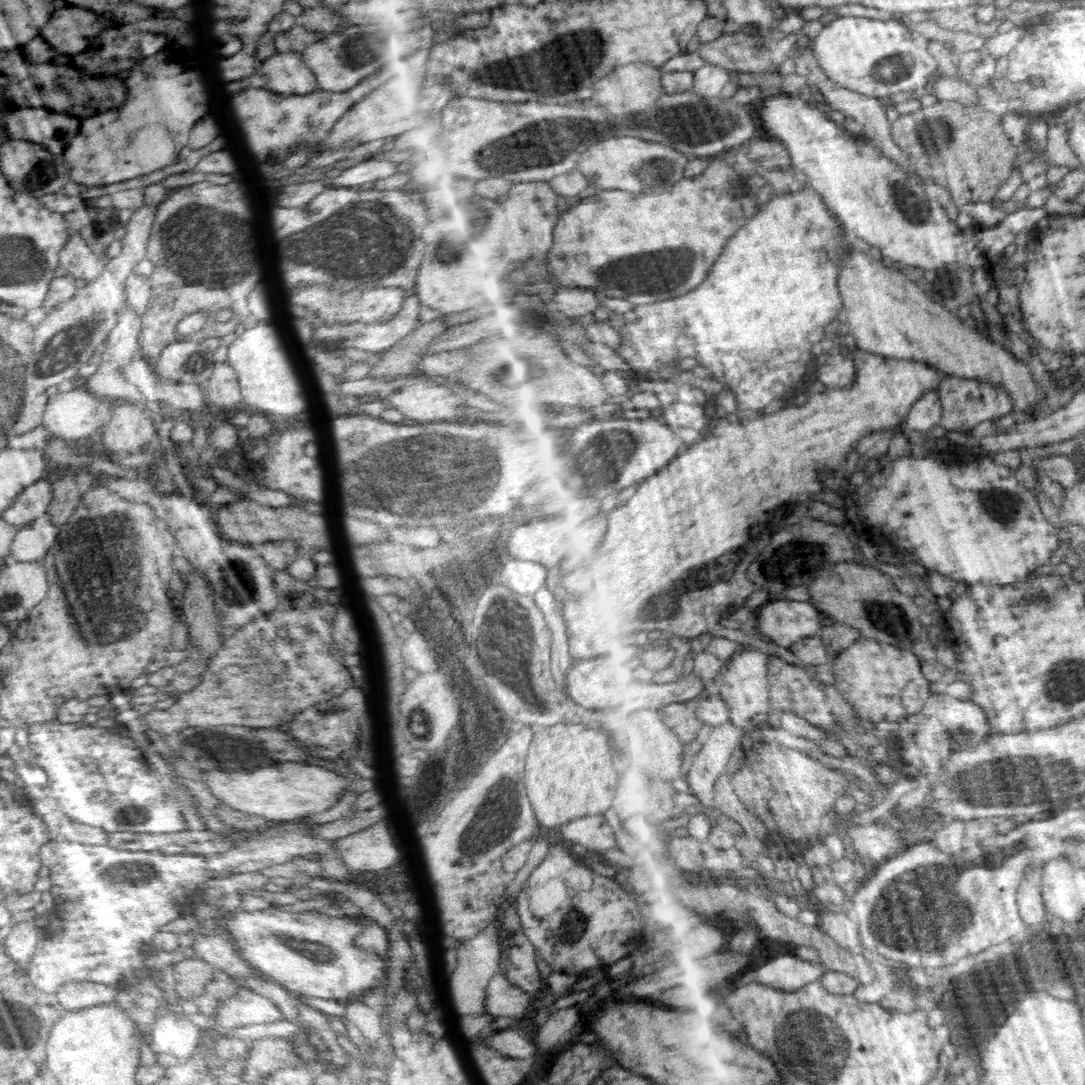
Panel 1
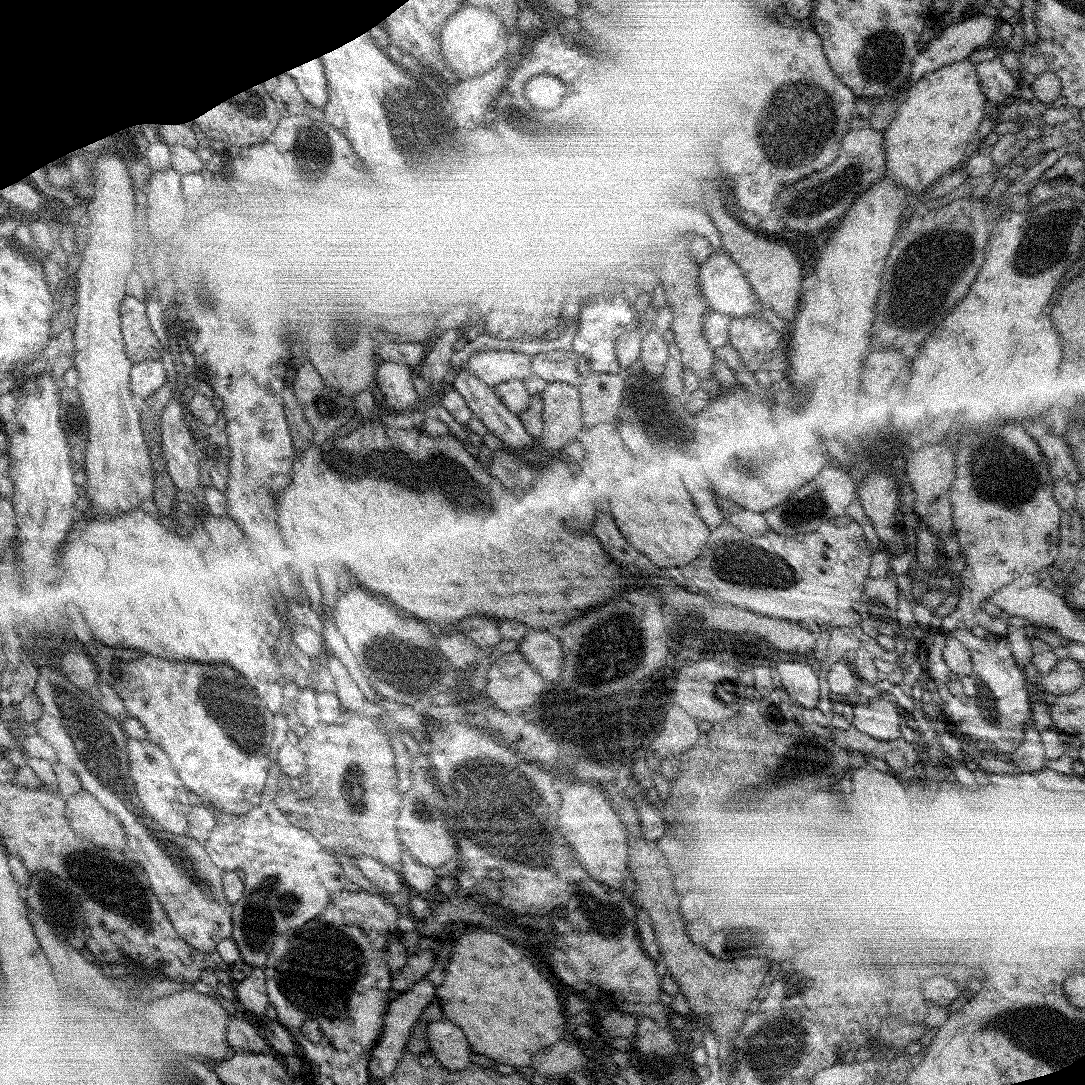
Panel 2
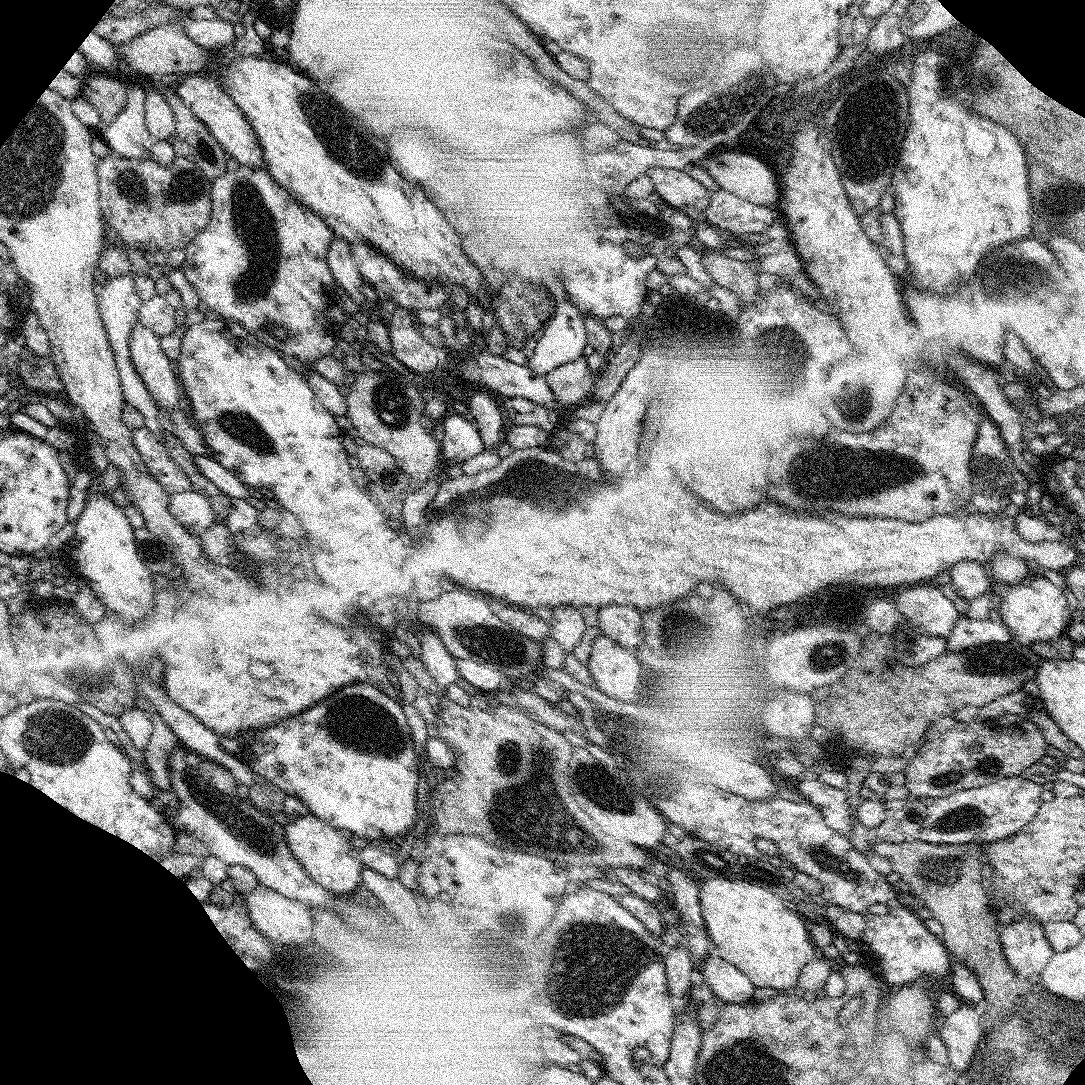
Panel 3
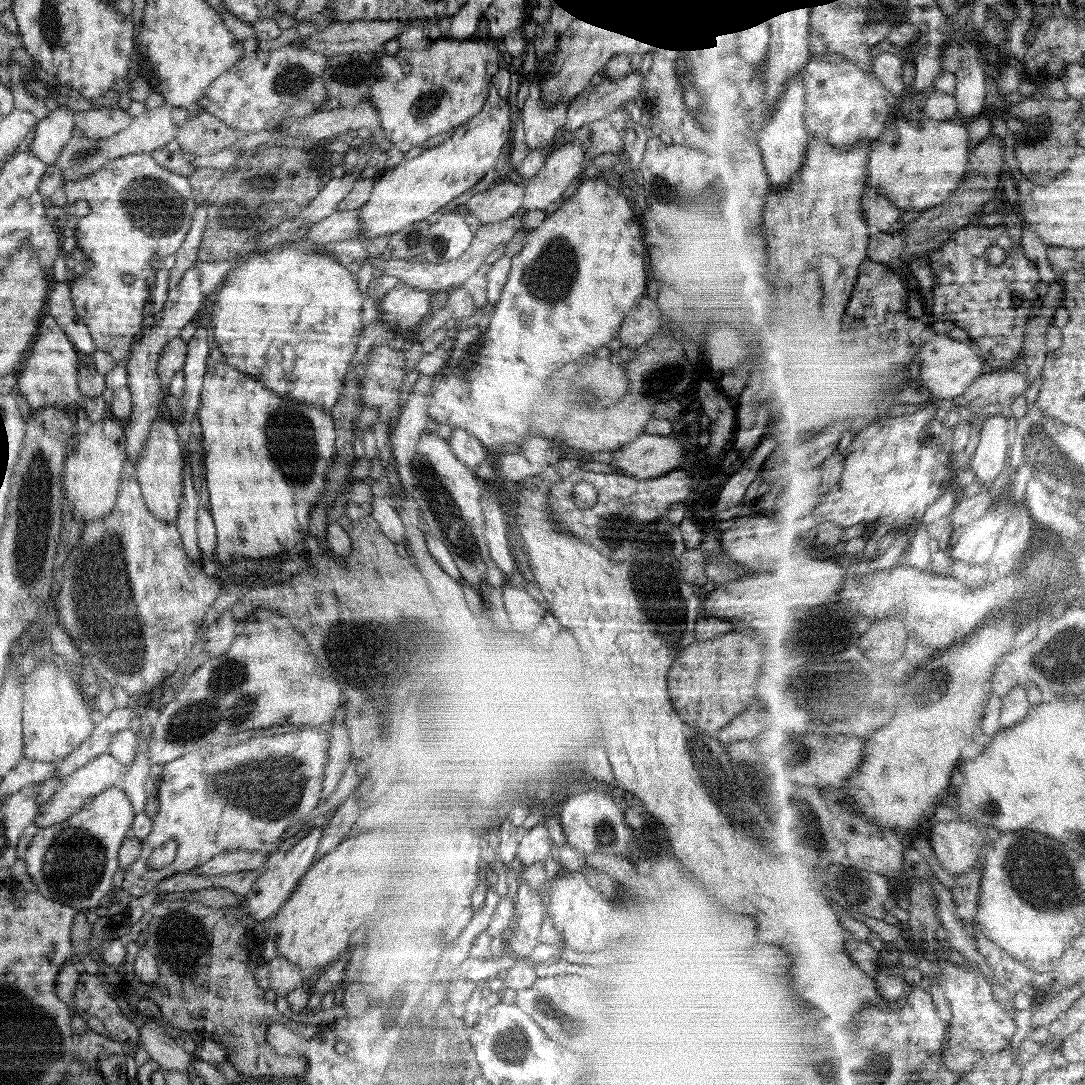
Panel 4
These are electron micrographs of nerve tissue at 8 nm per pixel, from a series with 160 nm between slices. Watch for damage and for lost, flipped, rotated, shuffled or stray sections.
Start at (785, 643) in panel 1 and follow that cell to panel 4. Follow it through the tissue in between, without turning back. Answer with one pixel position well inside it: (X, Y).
(654, 455)

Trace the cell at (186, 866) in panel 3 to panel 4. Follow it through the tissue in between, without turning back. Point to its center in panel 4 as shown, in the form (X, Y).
(61, 305)

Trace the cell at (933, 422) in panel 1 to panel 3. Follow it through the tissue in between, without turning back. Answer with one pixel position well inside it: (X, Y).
(191, 509)

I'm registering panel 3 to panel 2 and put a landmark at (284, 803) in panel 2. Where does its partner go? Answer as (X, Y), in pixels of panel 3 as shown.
(463, 813)

